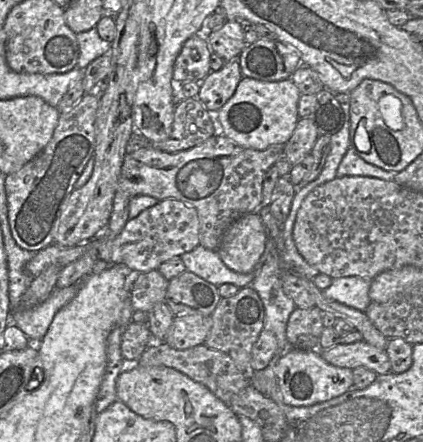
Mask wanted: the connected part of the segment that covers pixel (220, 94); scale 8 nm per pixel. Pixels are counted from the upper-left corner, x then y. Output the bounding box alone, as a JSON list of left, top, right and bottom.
[197,59,242,113]

